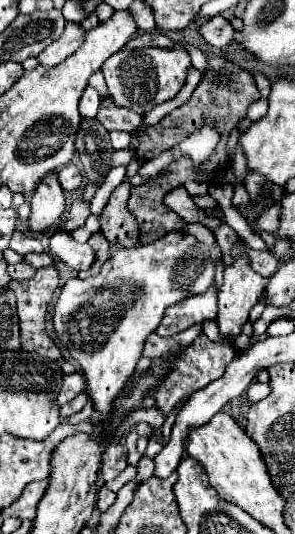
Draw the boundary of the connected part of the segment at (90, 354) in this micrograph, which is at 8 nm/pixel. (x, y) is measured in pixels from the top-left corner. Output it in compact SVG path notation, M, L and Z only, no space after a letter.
M159 237L151 245L119 249L109 261L105 261L97 277L89 277L85 281L67 279L57 305L53 307L55 333L59 347L81 365L89 381L89 395L99 413L109 413L113 399L119 395L141 359L141 349L147 335L161 323L165 309L185 297L205 293L205 289L213 283L217 261L221 261L221 247L217 241L181 241Z

